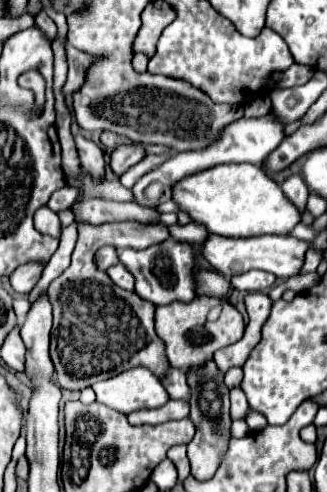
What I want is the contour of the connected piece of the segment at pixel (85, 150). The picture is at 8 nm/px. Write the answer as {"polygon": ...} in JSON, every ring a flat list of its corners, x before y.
{"polygon":[[76,134,74,142,76,142,76,148,78,148,82,168,88,170,96,180,104,178,104,152,100,150,100,146,94,144,92,140,84,138,82,134]]}

